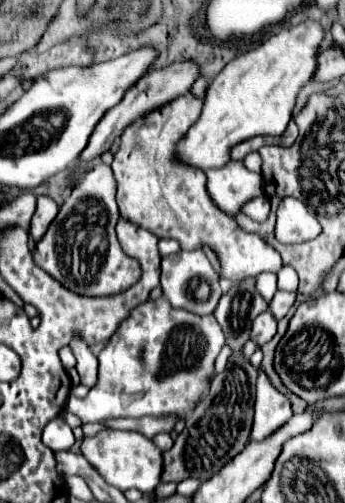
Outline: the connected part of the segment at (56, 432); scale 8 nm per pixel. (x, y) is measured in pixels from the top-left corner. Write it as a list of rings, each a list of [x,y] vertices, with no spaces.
[[[55,417],[53,421],[49,421],[45,425],[45,429],[43,429],[43,443],[51,451],[71,449],[71,445],[75,443],[75,437],[71,433],[71,427],[63,421],[63,417]]]

